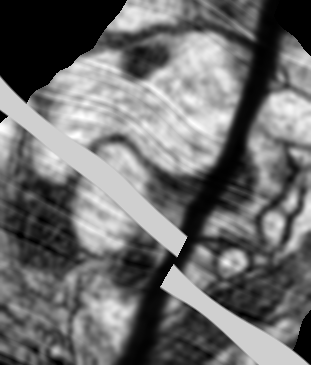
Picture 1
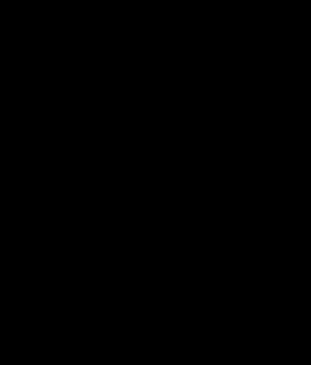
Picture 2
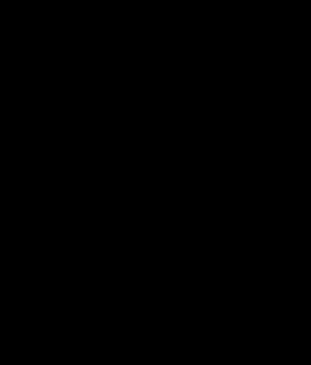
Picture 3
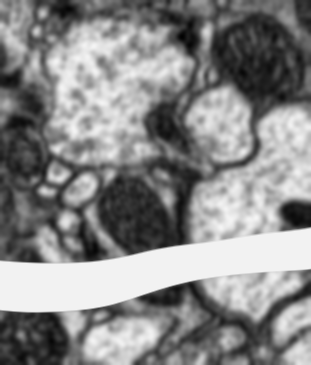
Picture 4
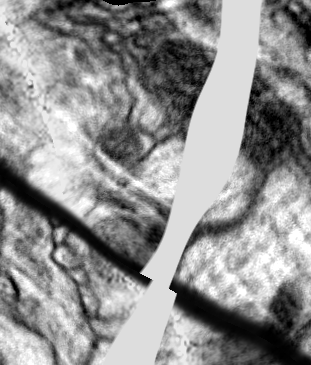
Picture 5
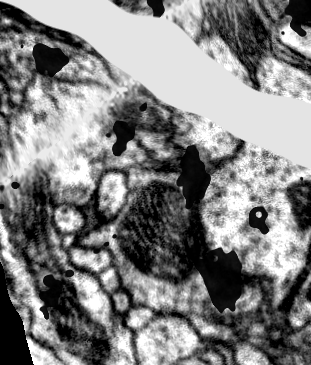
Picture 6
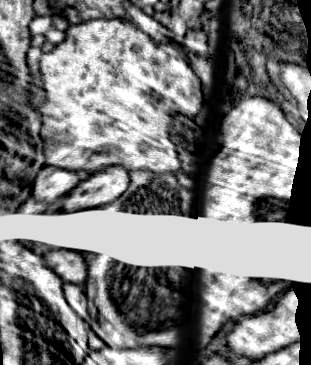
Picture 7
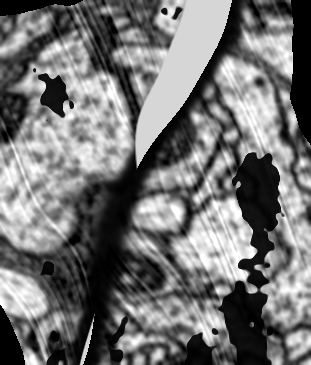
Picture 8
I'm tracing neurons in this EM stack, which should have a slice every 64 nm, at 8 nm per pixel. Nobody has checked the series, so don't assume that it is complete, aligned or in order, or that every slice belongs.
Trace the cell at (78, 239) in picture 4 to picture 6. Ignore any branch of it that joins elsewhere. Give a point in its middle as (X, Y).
(109, 276)

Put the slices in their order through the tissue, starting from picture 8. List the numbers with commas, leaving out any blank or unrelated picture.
8, 5, 6, 1, 7, 4

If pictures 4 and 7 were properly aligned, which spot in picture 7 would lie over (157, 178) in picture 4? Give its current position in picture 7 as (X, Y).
(181, 187)

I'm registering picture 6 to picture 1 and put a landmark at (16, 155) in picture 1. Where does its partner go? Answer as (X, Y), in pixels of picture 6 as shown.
(289, 46)

